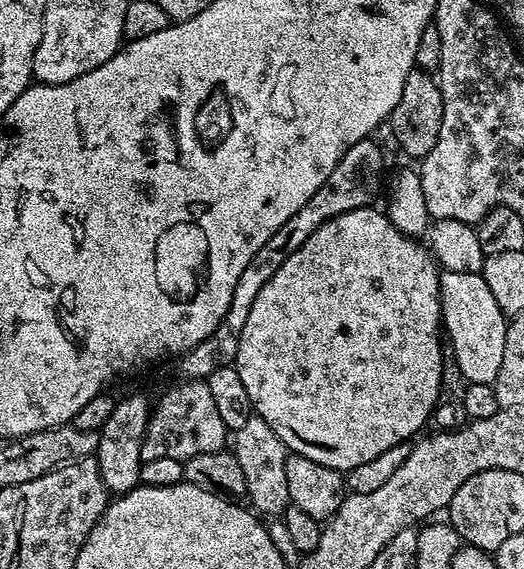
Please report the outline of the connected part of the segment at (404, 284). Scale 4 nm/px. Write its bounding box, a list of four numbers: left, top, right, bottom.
[233,209,444,472]

